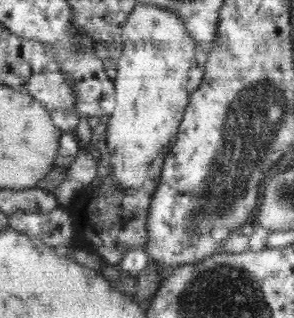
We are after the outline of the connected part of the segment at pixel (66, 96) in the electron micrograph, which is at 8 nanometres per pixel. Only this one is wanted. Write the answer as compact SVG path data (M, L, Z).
M50 68L29 77L23 85L23 91L31 93L31 96L47 108L51 121L61 133L73 132L80 146L77 131L80 115L77 113L71 78Z

